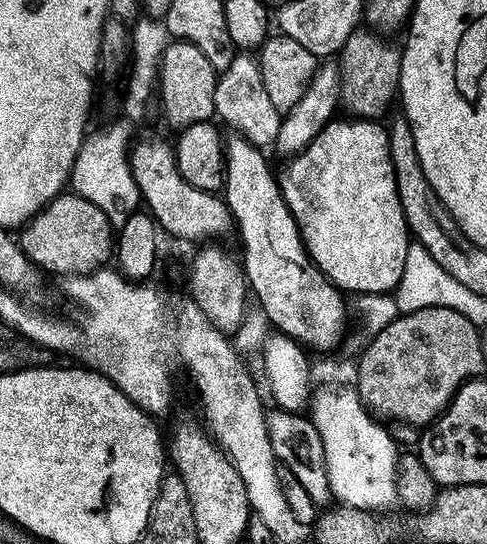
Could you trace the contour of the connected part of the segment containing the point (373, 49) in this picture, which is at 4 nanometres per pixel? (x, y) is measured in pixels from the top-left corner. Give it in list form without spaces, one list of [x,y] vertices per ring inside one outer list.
[[[359,30],[352,33],[348,38],[348,42],[344,42],[340,53],[340,71],[341,71],[341,87],[340,87],[340,104],[341,107],[346,107],[351,117],[360,120],[373,120],[381,117],[381,112],[389,106],[390,103],[395,103],[398,87],[398,73],[400,71],[400,52],[396,47],[393,48],[381,35],[375,34],[370,30]]]

